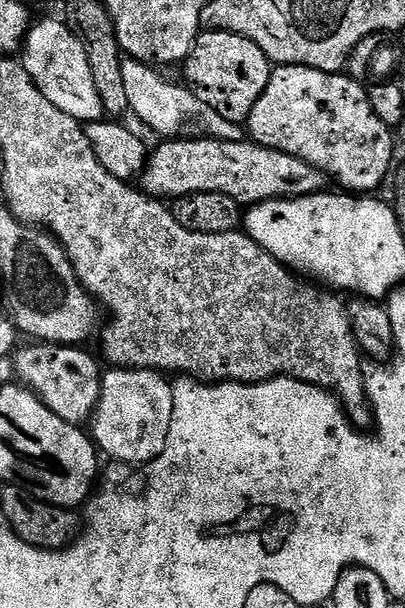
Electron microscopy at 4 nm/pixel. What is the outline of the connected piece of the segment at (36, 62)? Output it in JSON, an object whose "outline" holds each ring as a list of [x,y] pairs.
{"outline":[[[40,19],[31,24],[24,36],[22,62],[30,73],[34,85],[44,94],[50,105],[58,105],[62,113],[79,119],[87,125],[105,118],[102,101],[94,87],[94,76],[90,71],[83,41],[74,34],[68,24],[56,19]]]}

